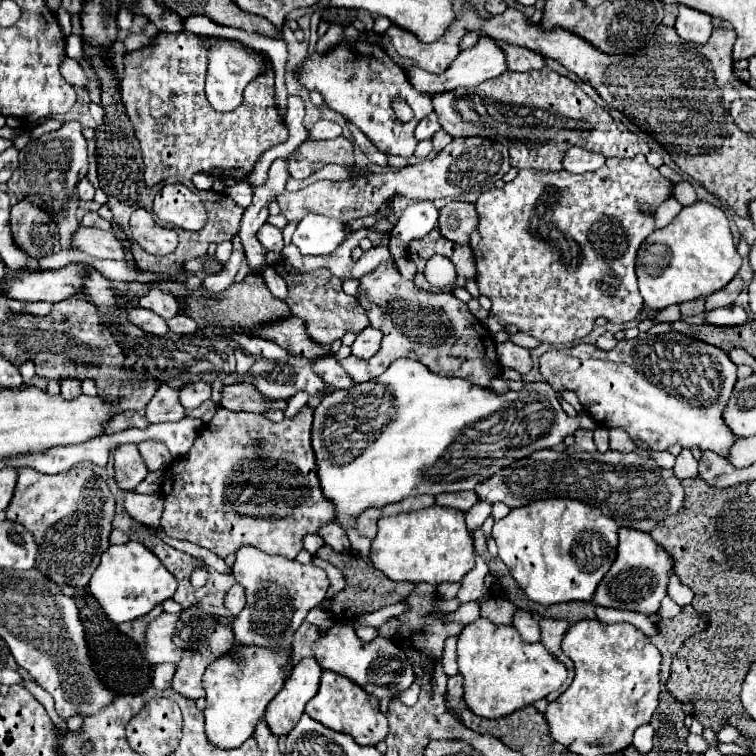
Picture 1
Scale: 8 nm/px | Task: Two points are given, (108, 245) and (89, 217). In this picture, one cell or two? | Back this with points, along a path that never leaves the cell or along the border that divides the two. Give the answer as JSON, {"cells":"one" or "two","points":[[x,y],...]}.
{"cells":"two","points":[[80,224],[86,225],[87,227],[101,228],[105,231],[110,231],[112,229]]}

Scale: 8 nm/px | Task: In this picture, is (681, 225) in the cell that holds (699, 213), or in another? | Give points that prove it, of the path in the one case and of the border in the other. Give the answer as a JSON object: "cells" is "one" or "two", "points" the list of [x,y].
{"cells":"one","points":[[688,215]]}

